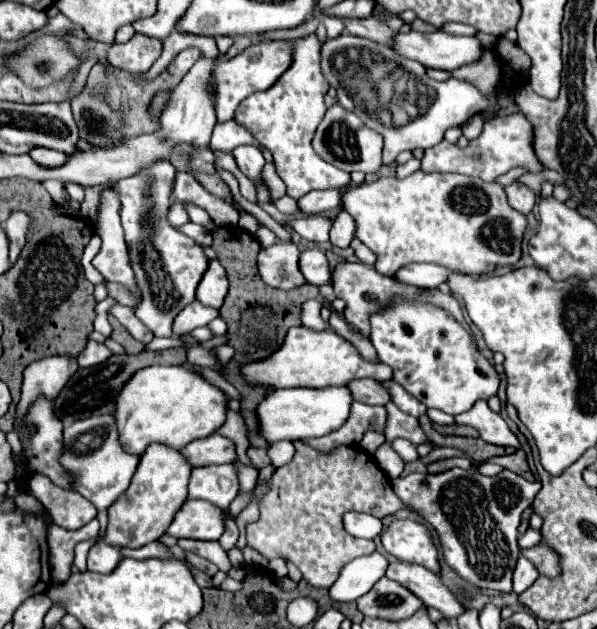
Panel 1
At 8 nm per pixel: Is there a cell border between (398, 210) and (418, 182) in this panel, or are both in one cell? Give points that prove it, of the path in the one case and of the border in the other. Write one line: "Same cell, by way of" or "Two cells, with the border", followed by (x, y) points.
Same cell, by way of (406, 202)

